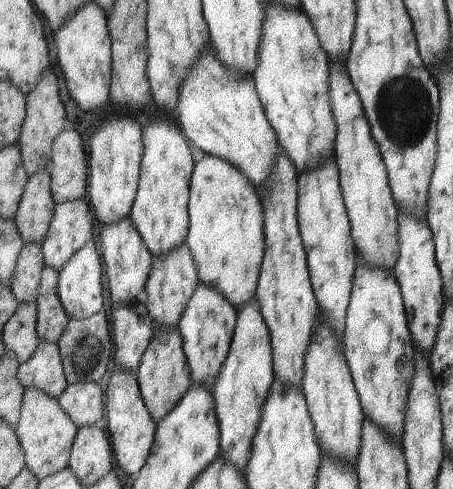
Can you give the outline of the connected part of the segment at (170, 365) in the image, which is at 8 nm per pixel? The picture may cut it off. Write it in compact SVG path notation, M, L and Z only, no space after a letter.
M156 325L154 339L146 349L136 373L142 389L142 399L158 424L158 421L162 421L178 405L178 401L190 391L192 386L192 373L179 325L176 327Z

